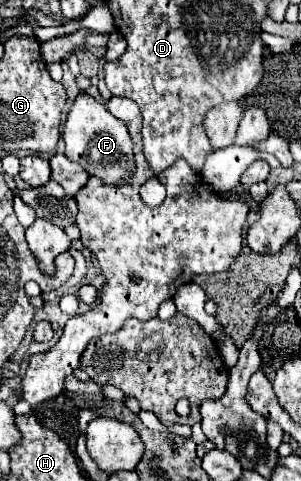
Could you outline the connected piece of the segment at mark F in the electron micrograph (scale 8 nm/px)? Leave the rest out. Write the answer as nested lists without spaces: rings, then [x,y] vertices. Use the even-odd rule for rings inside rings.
[[[79,94],[71,106],[71,112],[63,130],[65,138],[65,156],[85,168],[89,176],[97,176],[105,180],[105,184],[121,184],[133,176],[133,142],[125,122],[115,118],[101,102],[87,94]]]

